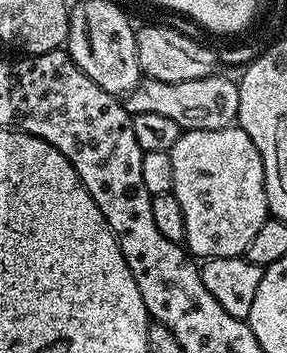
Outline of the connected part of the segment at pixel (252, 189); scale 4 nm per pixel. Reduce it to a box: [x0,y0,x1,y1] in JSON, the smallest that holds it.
[169,125,270,261]

